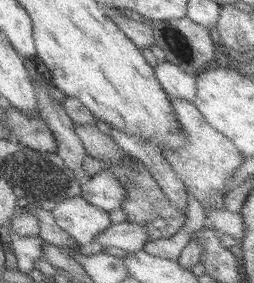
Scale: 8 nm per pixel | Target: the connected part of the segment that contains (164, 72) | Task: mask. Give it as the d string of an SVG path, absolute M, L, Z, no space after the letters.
M166 61L156 64L153 72L167 96L182 101L193 101L196 93L195 76L180 71Z

